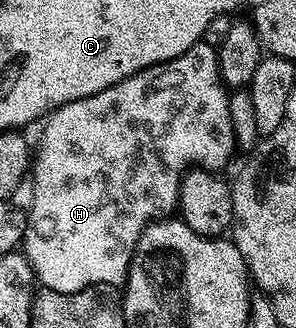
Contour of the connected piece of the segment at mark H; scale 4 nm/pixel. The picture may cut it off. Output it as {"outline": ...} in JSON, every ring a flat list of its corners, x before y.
{"outline":[[201,40,191,46,182,56,160,62,156,66,146,68,94,96,86,96,82,100,67,102,64,106,57,106,47,115,43,123,44,131,40,134,40,147,35,147,34,157,30,165,30,181,33,184,33,202,26,213,28,227,24,233,22,253,32,265,37,283,45,290,57,290,63,294,73,294,79,290,86,290,98,284,110,284,117,288,123,287,128,280,128,266,136,251,138,240,142,232,151,222,158,222,169,217,177,209,180,200,180,181,193,168,223,171,223,166,232,158,232,150,237,149,234,128,230,124,230,108,228,107,229,91,224,81,220,79,220,64,217,47,209,46]]}

